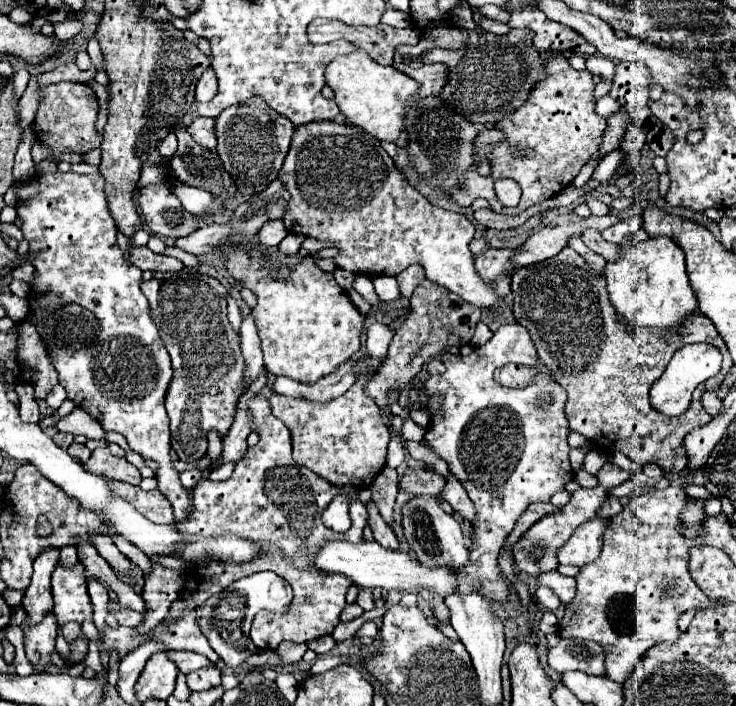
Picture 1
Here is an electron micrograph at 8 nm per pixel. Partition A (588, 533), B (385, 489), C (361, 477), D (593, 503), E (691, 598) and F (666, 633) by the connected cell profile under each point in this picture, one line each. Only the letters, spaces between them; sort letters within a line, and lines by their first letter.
A
B
C
D
E F

